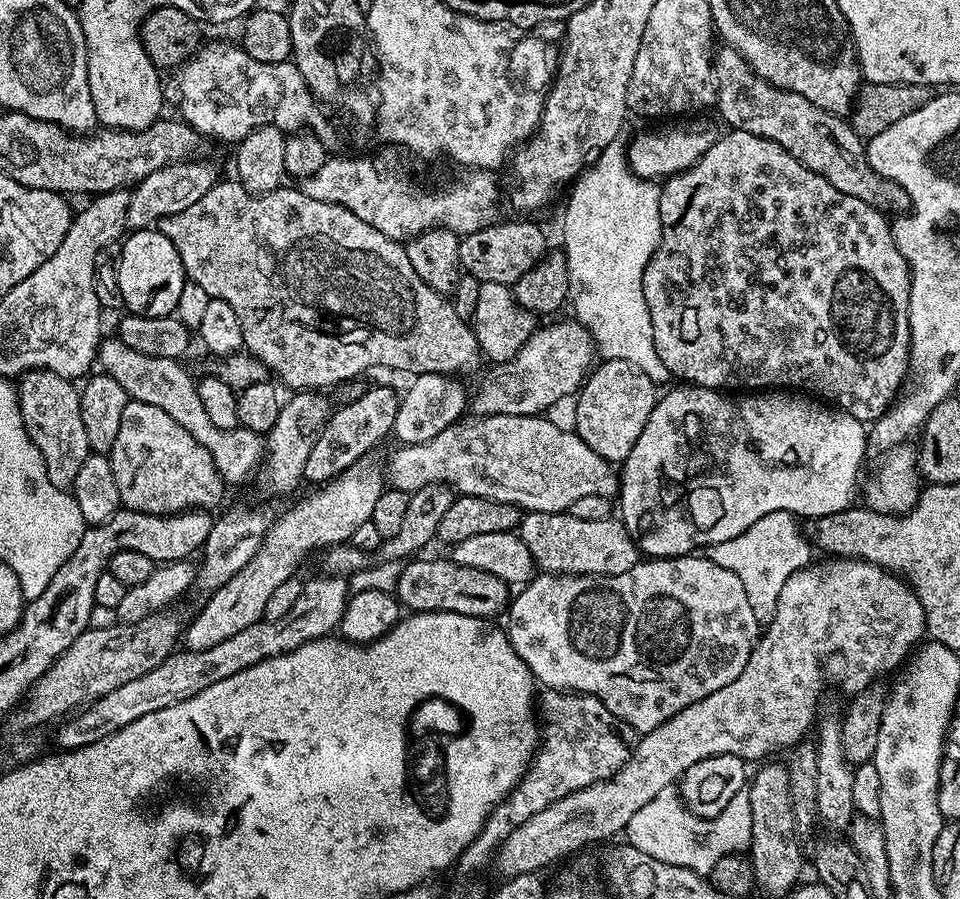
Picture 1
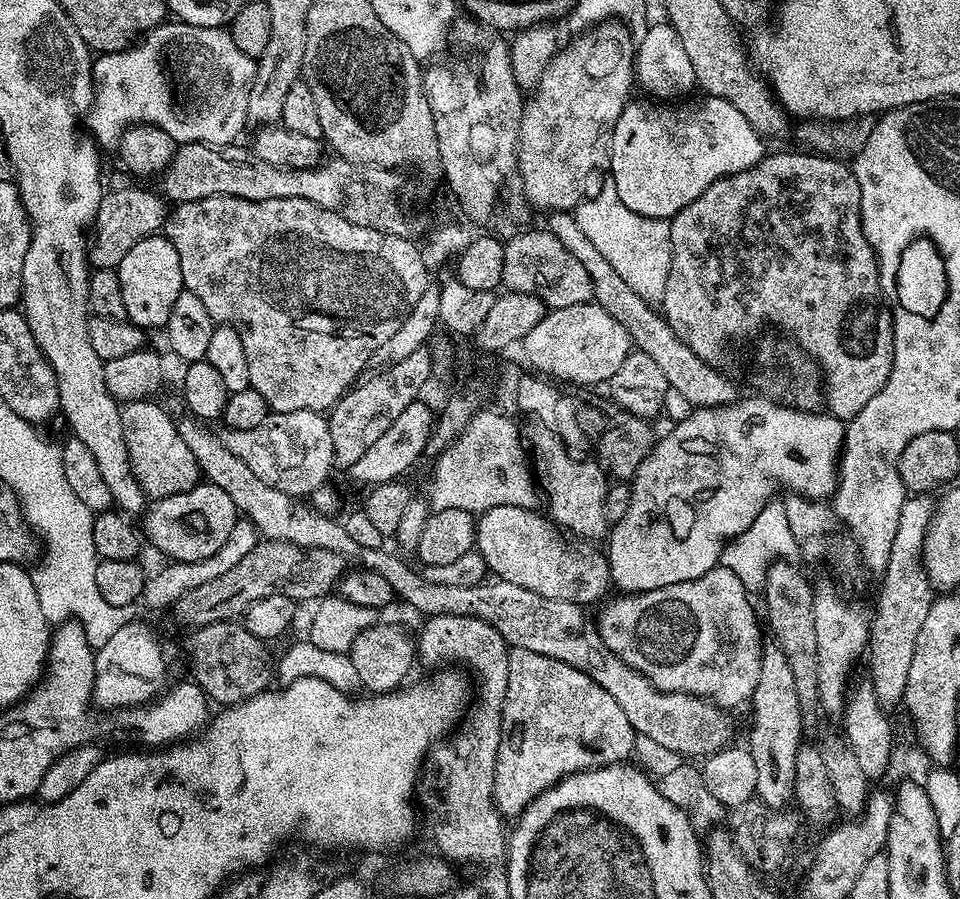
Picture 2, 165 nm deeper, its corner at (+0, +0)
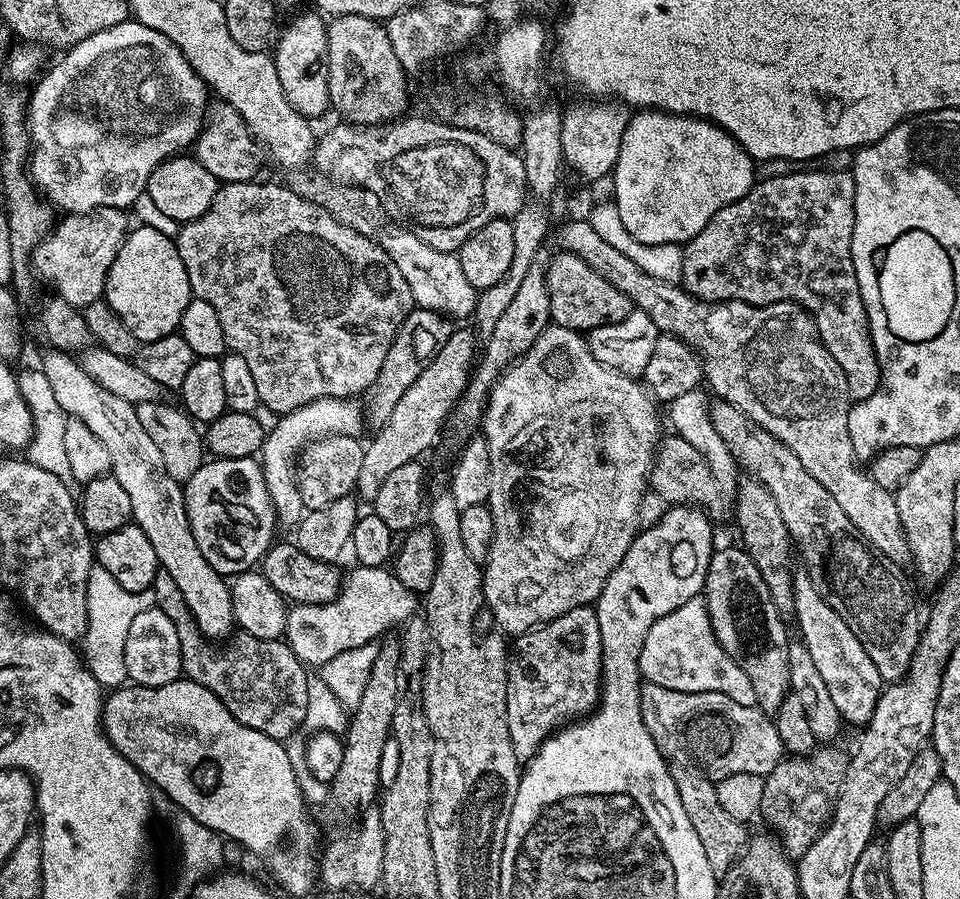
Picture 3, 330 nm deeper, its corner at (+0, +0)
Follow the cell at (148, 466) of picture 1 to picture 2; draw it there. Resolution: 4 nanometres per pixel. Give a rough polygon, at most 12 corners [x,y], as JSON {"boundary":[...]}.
{"boundary":[[151,399],[120,409],[145,497],[201,483],[177,421]]}

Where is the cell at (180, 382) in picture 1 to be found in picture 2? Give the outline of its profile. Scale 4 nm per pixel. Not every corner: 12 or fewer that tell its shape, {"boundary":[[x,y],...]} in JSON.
{"boundary":[[269,411],[222,439],[255,477],[295,498],[336,464],[328,416]]}

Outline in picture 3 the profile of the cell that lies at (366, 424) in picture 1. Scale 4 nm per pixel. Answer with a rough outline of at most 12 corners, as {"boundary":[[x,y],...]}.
{"boundary":[[413,307],[366,393],[379,430],[446,346],[453,321]]}

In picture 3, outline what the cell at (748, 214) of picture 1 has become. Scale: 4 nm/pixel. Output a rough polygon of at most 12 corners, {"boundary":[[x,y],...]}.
{"boundary":[[856,183],[753,184],[683,245],[709,302],[790,300],[849,397],[880,367],[852,261]]}

